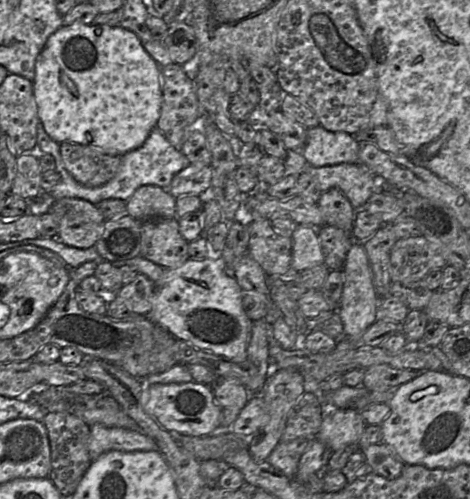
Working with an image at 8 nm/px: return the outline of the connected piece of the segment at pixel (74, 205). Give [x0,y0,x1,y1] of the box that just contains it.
[50,199,105,249]

